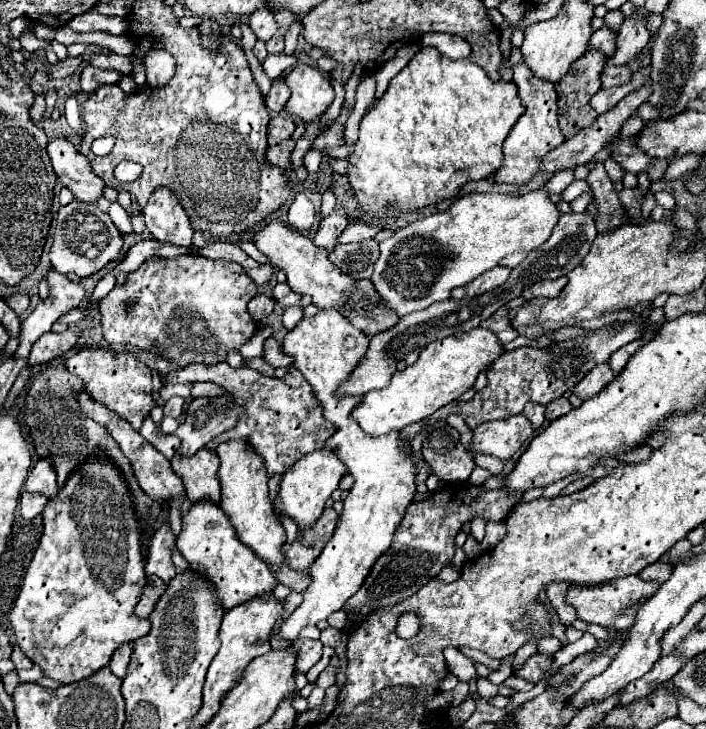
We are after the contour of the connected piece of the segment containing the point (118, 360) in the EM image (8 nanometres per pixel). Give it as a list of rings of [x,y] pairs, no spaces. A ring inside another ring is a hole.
[[[88,347],[80,349],[77,354],[66,359],[65,367],[72,375],[82,379],[84,389],[96,401],[116,411],[136,431],[140,429],[144,415],[156,405],[152,399],[152,371],[142,361],[138,361],[138,357],[130,353],[114,353],[102,347]]]

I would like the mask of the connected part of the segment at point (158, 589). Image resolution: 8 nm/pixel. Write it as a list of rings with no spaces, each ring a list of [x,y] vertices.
[[[148,575],[146,585],[144,585],[144,589],[142,589],[142,595],[140,595],[140,599],[138,599],[138,603],[136,603],[136,609],[134,609],[134,613],[136,613],[138,617],[146,619],[146,617],[152,613],[156,601],[158,601],[158,597],[160,597],[160,593],[164,593],[164,585],[166,585],[166,583],[164,583],[160,577]]]

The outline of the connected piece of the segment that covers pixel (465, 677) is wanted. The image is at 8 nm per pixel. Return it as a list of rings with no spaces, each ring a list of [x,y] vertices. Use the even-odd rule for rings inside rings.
[[[450,646],[443,651],[444,658],[450,667],[450,672],[461,681],[470,683],[476,681],[476,669],[473,661],[458,649]]]

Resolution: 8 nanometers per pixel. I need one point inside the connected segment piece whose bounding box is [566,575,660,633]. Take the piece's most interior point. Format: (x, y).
(615, 605)

